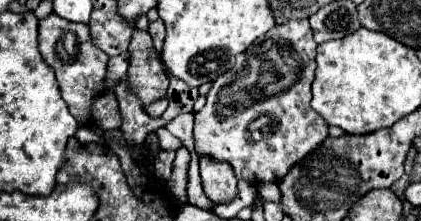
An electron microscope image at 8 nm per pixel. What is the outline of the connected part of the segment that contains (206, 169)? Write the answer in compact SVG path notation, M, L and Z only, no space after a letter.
M200 157L200 175L204 193L214 203L230 203L238 195L236 175L226 161L214 161L212 157Z

